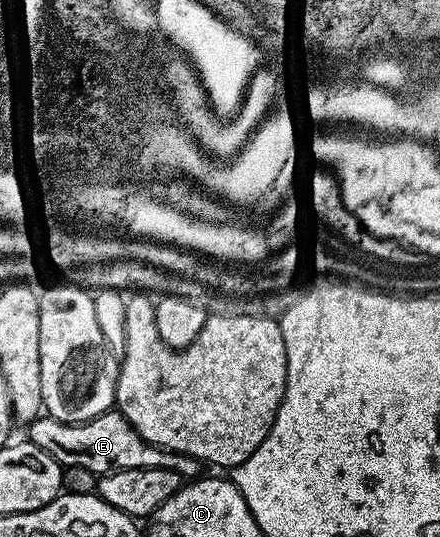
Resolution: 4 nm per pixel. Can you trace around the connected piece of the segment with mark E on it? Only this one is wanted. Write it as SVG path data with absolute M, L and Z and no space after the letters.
M110 411L82 425L64 425L54 417L42 415L35 421L28 422L28 440L32 441L47 455L54 457L62 467L69 465L73 469L86 469L89 473L104 475L128 469L170 469L182 479L196 479L202 476L202 462L193 457L184 457L182 453L171 453L160 449L158 445L148 445L127 423L123 414Z

